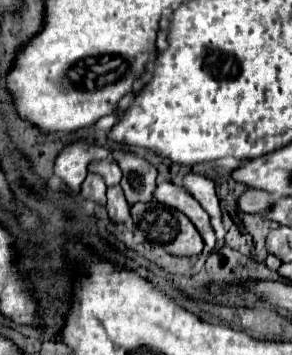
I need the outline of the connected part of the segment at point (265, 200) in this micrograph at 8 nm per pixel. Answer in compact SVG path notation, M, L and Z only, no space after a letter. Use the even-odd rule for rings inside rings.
M248 190L240 196L240 208L244 212L262 212L272 206L272 196L258 190Z

